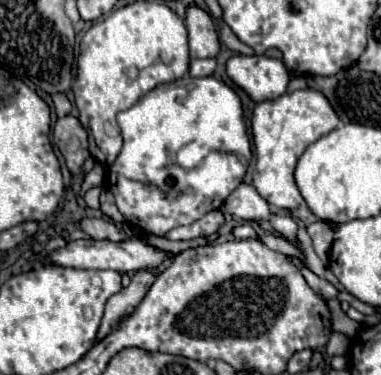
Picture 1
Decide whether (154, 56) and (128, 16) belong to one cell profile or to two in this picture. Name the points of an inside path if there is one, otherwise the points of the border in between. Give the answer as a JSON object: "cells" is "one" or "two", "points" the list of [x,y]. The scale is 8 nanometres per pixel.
{"cells":"one","points":[[154,44]]}

